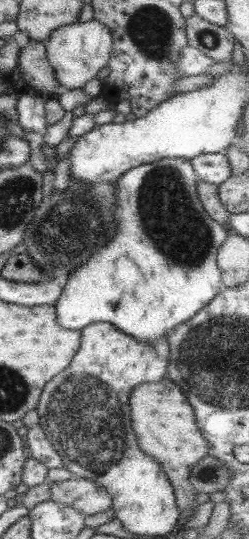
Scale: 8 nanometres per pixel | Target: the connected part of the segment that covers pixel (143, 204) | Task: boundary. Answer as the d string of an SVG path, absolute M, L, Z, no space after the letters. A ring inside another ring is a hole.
M165 158L154 161L153 163L143 164L125 172L116 181L118 195L116 195L116 220L118 221L118 232L107 246L102 247L97 253L94 253L87 263L84 263L77 271L74 271L70 277L63 283L64 290L58 302L54 305L57 312L57 321L61 327L70 330L82 330L84 327L97 322L112 323L119 331L134 337L137 341L152 343L162 337L167 337L170 331L173 331L178 325L193 319L198 311L203 309L212 299L216 299L226 285L222 282L222 271L217 265L217 254L221 244L228 238L229 234L225 227L215 221L201 204L197 192L197 175L194 173L190 160L183 158ZM167 251L169 255L175 257L175 261L167 261Z

